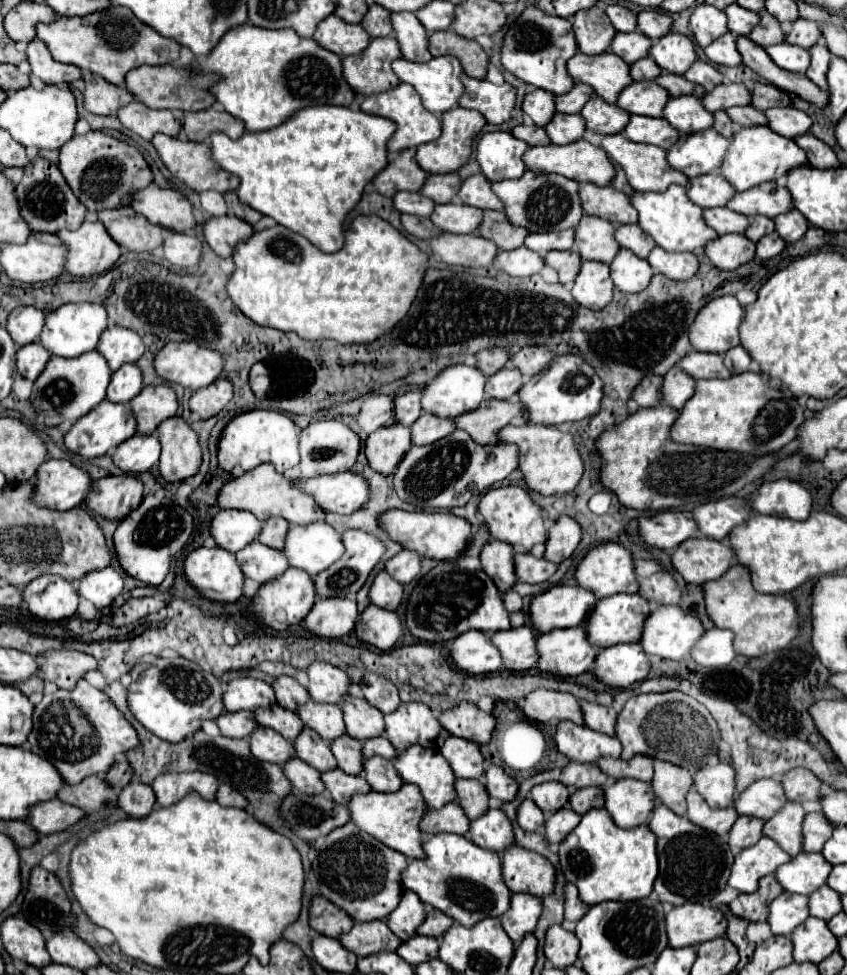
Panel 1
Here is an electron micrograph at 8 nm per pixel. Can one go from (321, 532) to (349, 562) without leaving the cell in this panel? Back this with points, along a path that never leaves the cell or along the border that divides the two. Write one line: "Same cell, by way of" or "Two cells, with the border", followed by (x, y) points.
Two cells, with the border (314, 577), (323, 570), (328, 570), (329, 566), (337, 562), (345, 553), (342, 533)

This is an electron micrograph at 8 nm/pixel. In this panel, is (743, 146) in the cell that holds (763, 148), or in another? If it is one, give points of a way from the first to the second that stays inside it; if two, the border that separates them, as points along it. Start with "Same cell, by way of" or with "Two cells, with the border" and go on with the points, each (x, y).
Same cell, by way of (753, 147)

